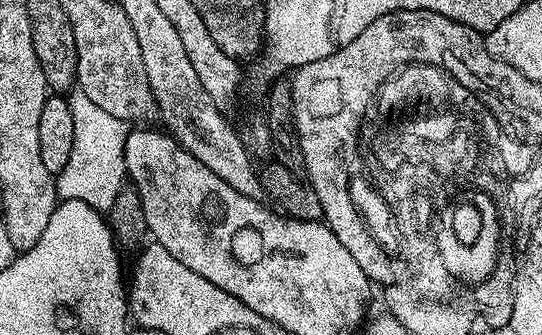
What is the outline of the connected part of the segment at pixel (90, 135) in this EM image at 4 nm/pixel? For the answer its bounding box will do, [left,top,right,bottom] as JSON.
[55,87,129,211]

